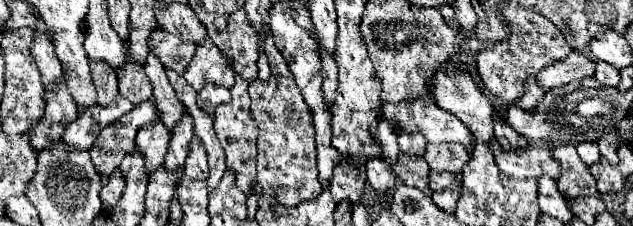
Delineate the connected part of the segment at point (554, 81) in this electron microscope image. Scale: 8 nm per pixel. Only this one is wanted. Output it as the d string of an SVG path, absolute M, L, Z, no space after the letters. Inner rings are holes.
M570 52L564 60L554 62L540 70L540 86L542 90L550 90L554 86L562 86L568 82L580 82L584 78L592 78L596 70L596 62L580 52Z

